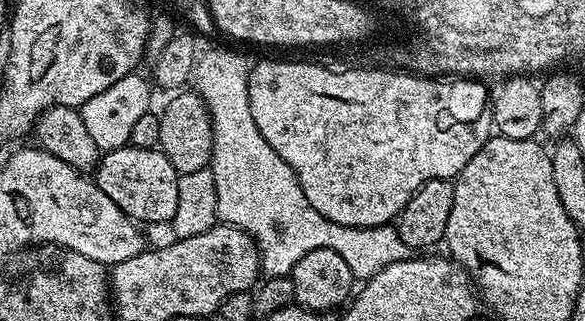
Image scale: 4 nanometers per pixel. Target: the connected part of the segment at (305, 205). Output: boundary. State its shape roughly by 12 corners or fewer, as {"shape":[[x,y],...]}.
{"shape":[[207,51],[218,221],[267,278],[333,248],[356,280],[412,257],[394,225],[333,224],[249,108],[252,63]]}

